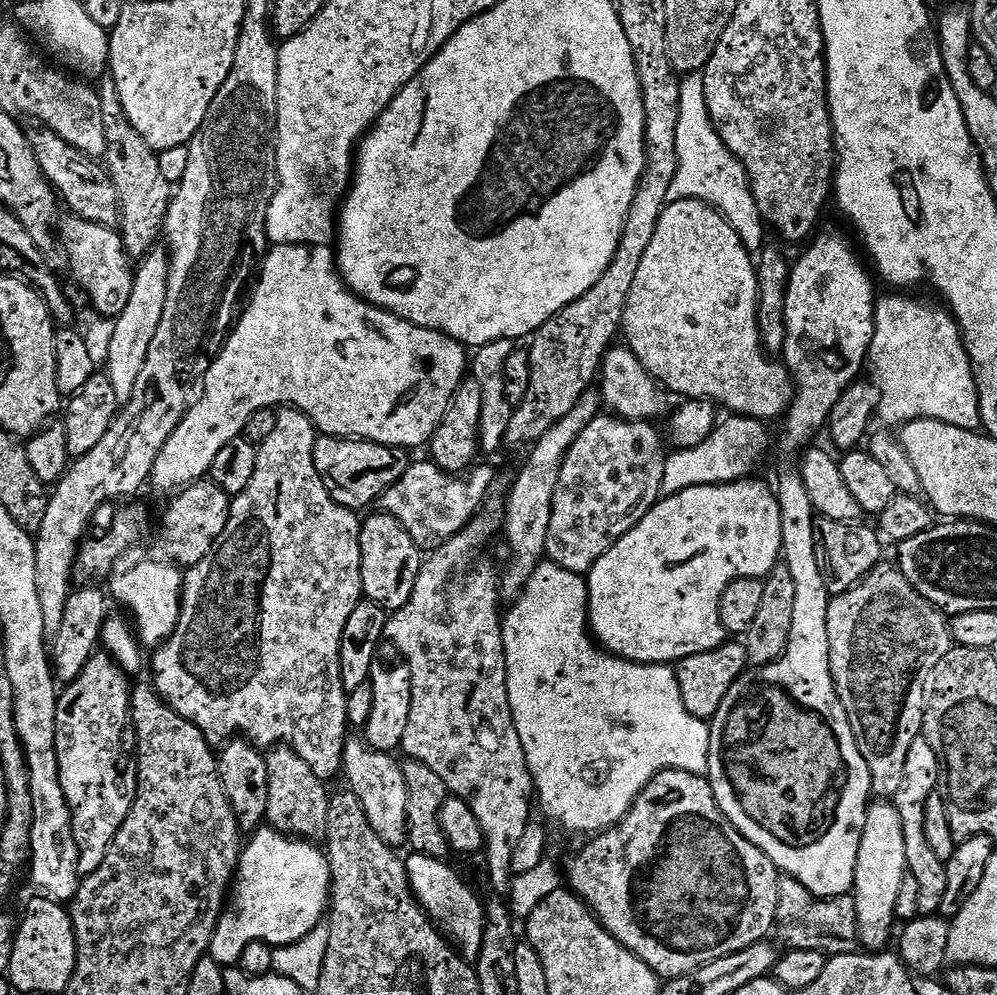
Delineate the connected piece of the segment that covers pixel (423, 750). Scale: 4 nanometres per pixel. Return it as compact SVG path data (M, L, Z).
M495 498L487 501L486 507L477 512L476 517L465 526L461 532L454 534L450 542L446 542L441 548L435 548L432 553L421 563L418 582L414 582L414 594L406 606L402 606L388 617L388 624L384 628L385 637L404 655L403 663L406 665L412 679L412 705L410 706L410 722L406 726L402 752L405 757L422 762L446 782L449 793L457 800L464 800L470 806L470 810L478 818L478 822L484 831L484 843L486 845L486 857L488 864L494 871L500 872L512 863L512 848L526 834L526 826L533 819L532 804L534 808L534 785L532 775L526 762L526 754L522 750L522 742L518 738L518 730L514 726L514 718L508 701L508 671L504 661L504 626L502 623L502 597L500 595L500 582L498 572L495 572L486 561L480 560L484 556L484 547L497 535L501 535L506 519L506 504L503 499Z

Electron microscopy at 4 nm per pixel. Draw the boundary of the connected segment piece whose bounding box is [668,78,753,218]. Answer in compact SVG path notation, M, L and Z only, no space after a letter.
M688 78L680 86L680 117L676 131L676 149L678 150L678 170L674 174L674 182L670 182L668 204L679 200L703 200L711 208L735 217L740 204L751 209L752 183L748 180L746 170L730 154L730 150L716 133L712 119L708 116L708 107L704 97L704 86L699 79Z

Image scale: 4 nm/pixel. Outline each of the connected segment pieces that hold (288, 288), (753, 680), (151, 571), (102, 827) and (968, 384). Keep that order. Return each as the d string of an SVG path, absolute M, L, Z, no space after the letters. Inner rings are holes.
M281 244L273 247L262 261L262 267L259 269L255 284L256 289L252 292L252 301L249 302L245 312L243 309L239 313L228 339L224 342L224 347L220 349L220 353L212 361L210 370L203 378L198 399L182 418L182 422L178 422L178 426L174 430L174 434L170 434L166 446L162 446L162 450L152 467L151 487L154 486L160 492L172 494L177 490L189 488L191 484L203 481L211 473L214 458L218 458L222 446L226 446L230 441L237 439L243 433L246 422L250 422L253 414L263 408L276 410L281 406L294 407L300 412L306 413L312 419L312 423L315 424L317 433L325 436L373 440L376 444L384 444L388 448L403 448L405 450L420 448L423 444L425 447L431 441L434 433L440 429L440 423L443 422L448 407L452 405L452 400L456 397L460 383L466 378L467 372L464 371L468 368L468 360L470 364L470 356L469 353L468 356L464 353L467 352L465 345L461 344L459 340L455 340L454 337L446 335L445 332L436 332L432 328L423 328L418 324L412 324L410 321L388 312L385 308L375 308L373 304L367 304L360 297L355 296L340 276L333 249L322 244L311 244L310 246Z
M788 468L780 476L780 485L775 485L774 495L780 503L780 525L782 526L782 549L783 563L787 564L790 574L794 574L794 626L790 630L790 642L783 656L779 656L772 664L765 664L764 667L755 670L745 671L730 686L726 698L722 698L722 706L718 706L715 716L710 721L712 733L710 734L710 754L708 755L708 771L706 779L712 785L714 798L718 802L724 817L731 822L746 839L758 850L768 855L781 873L794 877L806 890L811 892L813 897L827 898L829 896L847 896L856 886L856 863L858 862L858 850L862 842L862 830L866 826L870 801L873 799L872 779L870 778L870 766L866 766L866 758L862 758L862 750L856 741L854 730L848 721L846 710L842 706L840 696L836 692L836 683L832 677L830 666L830 642L828 641L828 602L829 594L824 585L822 570L818 566L816 557L816 522L818 513L812 505L806 482L799 471Z
M144 560L141 564L134 565L129 572L121 571L111 581L113 582L111 599L125 604L132 611L131 619L134 621L138 639L148 650L159 648L171 636L180 621L182 589L185 587L183 584L186 584L186 580L179 567L168 564L159 564L156 560Z
M93 654L90 662L86 662L86 670L82 670L80 677L59 693L56 702L56 753L62 790L72 811L73 836L80 851L77 870L81 877L94 874L94 870L102 866L112 839L118 834L122 822L126 822L136 797L136 765L124 757L124 727L130 724L128 680L129 677L111 656Z
M892 294L896 296L881 295L876 302L876 329L872 335L872 346L870 349L870 364L876 367L875 379L880 385L880 407L878 416L888 424L903 426L912 420L941 420L950 426L965 428L971 432L977 431L981 427L980 422L980 395L976 393L976 375L972 372L972 360L968 357L968 351L964 348L964 342L960 335L960 326L952 318L952 313L943 307L931 308L928 304L919 304L916 300L911 300L908 294Z

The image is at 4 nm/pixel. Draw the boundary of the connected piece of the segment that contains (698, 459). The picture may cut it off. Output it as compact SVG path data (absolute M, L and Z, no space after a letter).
M733 415L728 420L715 427L712 435L698 446L690 449L676 448L669 451L665 458L665 474L662 479L661 490L664 496L673 496L682 490L690 490L694 486L714 486L715 484L733 484L735 480L743 480L748 472L764 456L768 448L768 432L765 421L755 420L749 416Z

